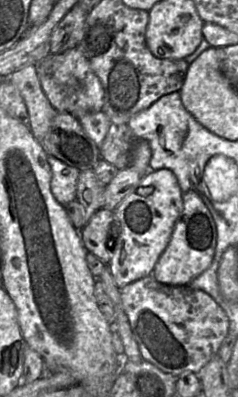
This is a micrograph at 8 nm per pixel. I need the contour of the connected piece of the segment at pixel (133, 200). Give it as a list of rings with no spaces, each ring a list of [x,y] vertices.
[[[170,170],[148,171],[142,177],[137,187],[114,209],[115,219],[111,223],[111,227],[115,228],[115,240],[112,242],[110,237],[108,239],[108,242],[112,243],[114,250],[108,266],[119,288],[152,275],[158,259],[168,246],[175,223],[182,213],[182,194],[183,192],[180,189],[178,181]]]

